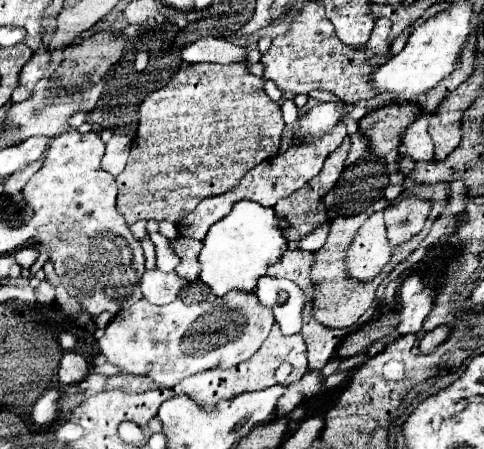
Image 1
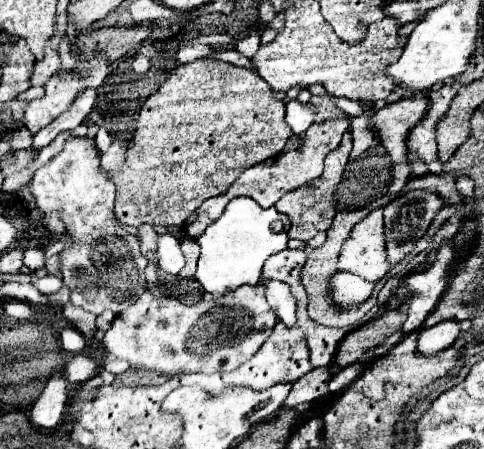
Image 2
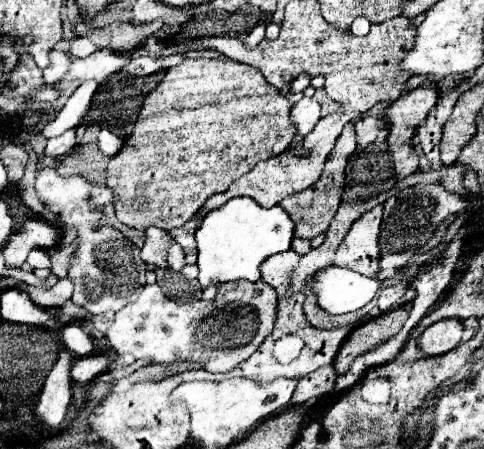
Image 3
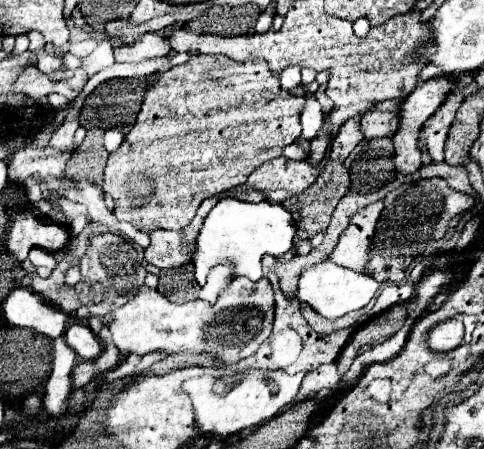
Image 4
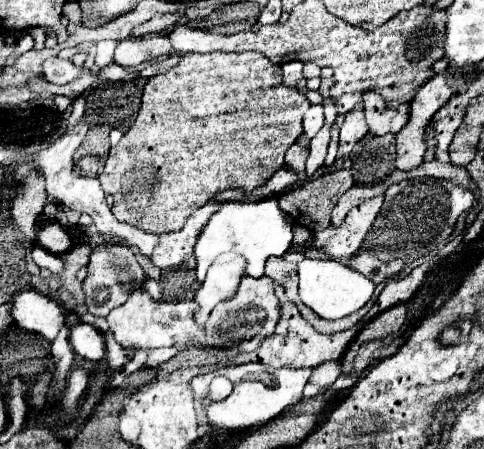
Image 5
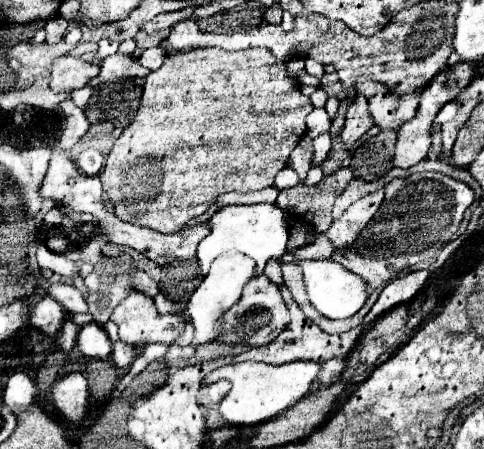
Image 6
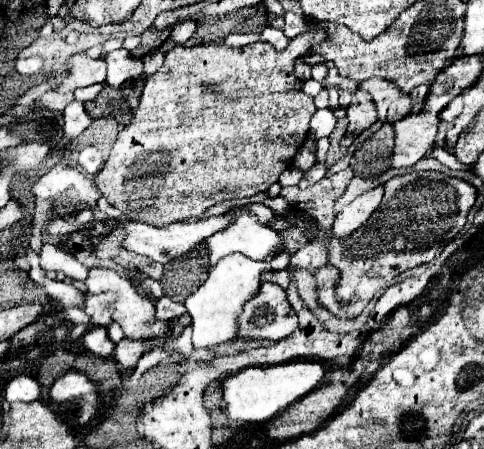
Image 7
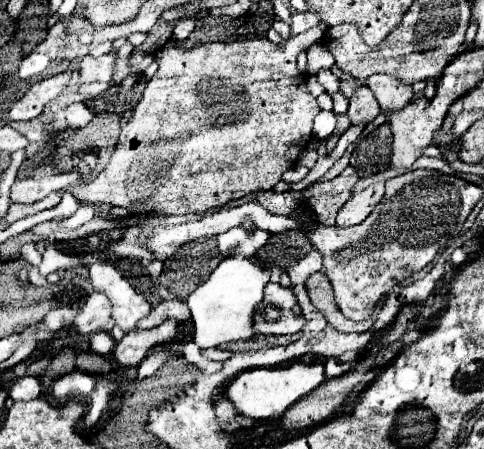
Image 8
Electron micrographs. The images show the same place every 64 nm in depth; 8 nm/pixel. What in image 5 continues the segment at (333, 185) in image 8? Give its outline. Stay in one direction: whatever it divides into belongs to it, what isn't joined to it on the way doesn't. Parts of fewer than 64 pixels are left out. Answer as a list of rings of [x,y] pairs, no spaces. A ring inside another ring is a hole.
[[[350,170],[326,172],[320,178],[308,180],[304,186],[278,198],[278,206],[288,212],[298,224],[310,232],[320,232],[330,226],[330,212],[336,200],[354,184]]]

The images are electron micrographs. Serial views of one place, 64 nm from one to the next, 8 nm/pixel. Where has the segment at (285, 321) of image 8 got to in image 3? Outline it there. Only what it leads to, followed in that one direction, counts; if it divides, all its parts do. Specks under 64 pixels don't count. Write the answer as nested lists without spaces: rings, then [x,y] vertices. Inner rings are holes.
[[[264,280],[222,284],[214,300],[196,300],[178,304],[168,298],[158,284],[144,286],[136,302],[116,312],[106,340],[114,354],[132,354],[150,364],[194,362],[208,372],[230,372],[250,358],[264,338],[272,332],[276,320],[278,296]]]

